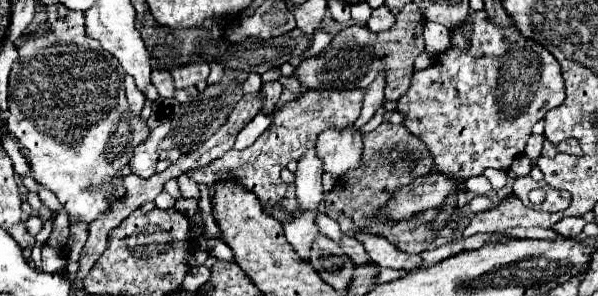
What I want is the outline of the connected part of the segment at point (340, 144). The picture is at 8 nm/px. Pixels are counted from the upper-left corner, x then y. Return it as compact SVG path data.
M353 125L349 129L325 129L325 133L319 135L315 149L325 171L339 179L361 163L361 133Z

